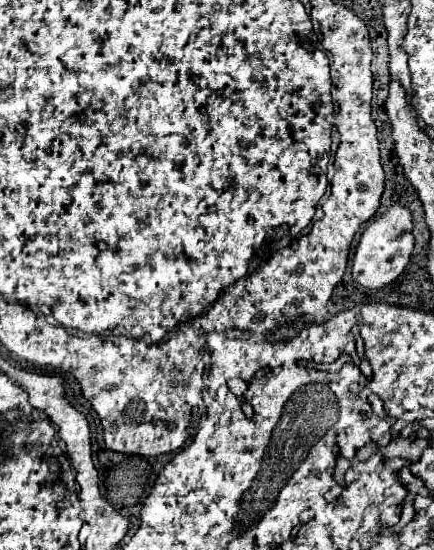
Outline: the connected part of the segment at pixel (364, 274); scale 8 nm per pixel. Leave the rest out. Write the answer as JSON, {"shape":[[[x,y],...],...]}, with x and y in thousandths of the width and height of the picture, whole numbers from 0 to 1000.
{"shape":[[[912,369],[880,395],[853,402],[853,409],[839,416],[811,471],[811,507],[839,525],[880,525],[935,489],[949,453],[954,453],[949,391],[940,380]]]}

